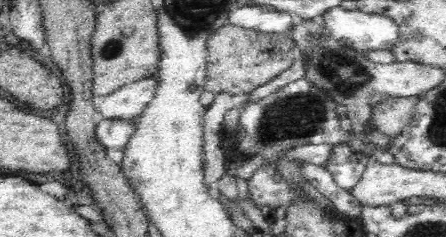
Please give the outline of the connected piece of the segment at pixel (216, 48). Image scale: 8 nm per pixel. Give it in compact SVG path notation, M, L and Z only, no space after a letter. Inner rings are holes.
M231 23L217 29L207 39L209 57L204 90L214 95L231 93L233 96L251 93L259 86L273 81L295 63L297 53L291 35L263 33Z

